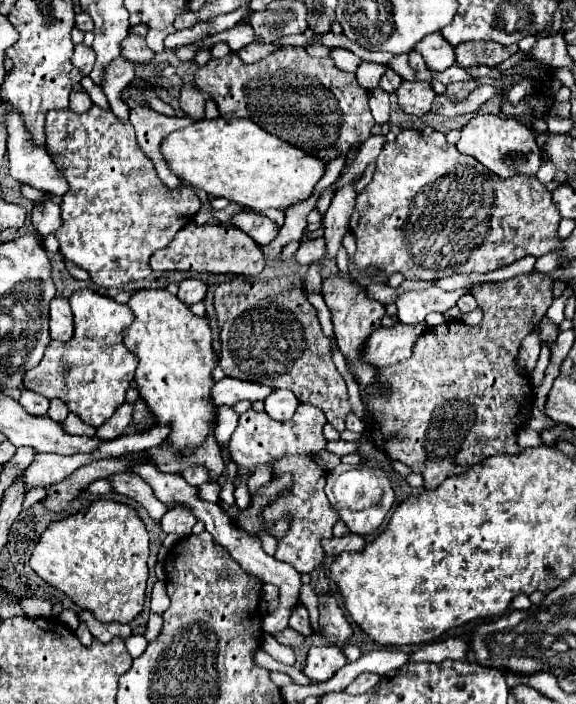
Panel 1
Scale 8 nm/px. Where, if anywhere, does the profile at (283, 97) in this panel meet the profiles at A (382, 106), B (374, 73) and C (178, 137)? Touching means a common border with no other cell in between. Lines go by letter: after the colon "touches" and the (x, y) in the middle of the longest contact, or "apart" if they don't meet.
A: touches (369, 107)
B: touches (360, 84)
C: touches (276, 136)

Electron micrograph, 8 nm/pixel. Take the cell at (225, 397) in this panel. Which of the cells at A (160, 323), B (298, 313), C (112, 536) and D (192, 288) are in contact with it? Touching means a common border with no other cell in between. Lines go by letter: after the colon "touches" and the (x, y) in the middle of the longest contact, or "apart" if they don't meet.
A: touches (211, 398)
B: touches (251, 381)
C: apart
D: apart

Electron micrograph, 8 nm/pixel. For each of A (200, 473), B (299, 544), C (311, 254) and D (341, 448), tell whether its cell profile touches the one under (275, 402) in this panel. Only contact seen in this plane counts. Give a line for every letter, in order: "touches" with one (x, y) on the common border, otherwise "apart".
A: apart
B: touches (281, 421)
C: apart
D: apart

